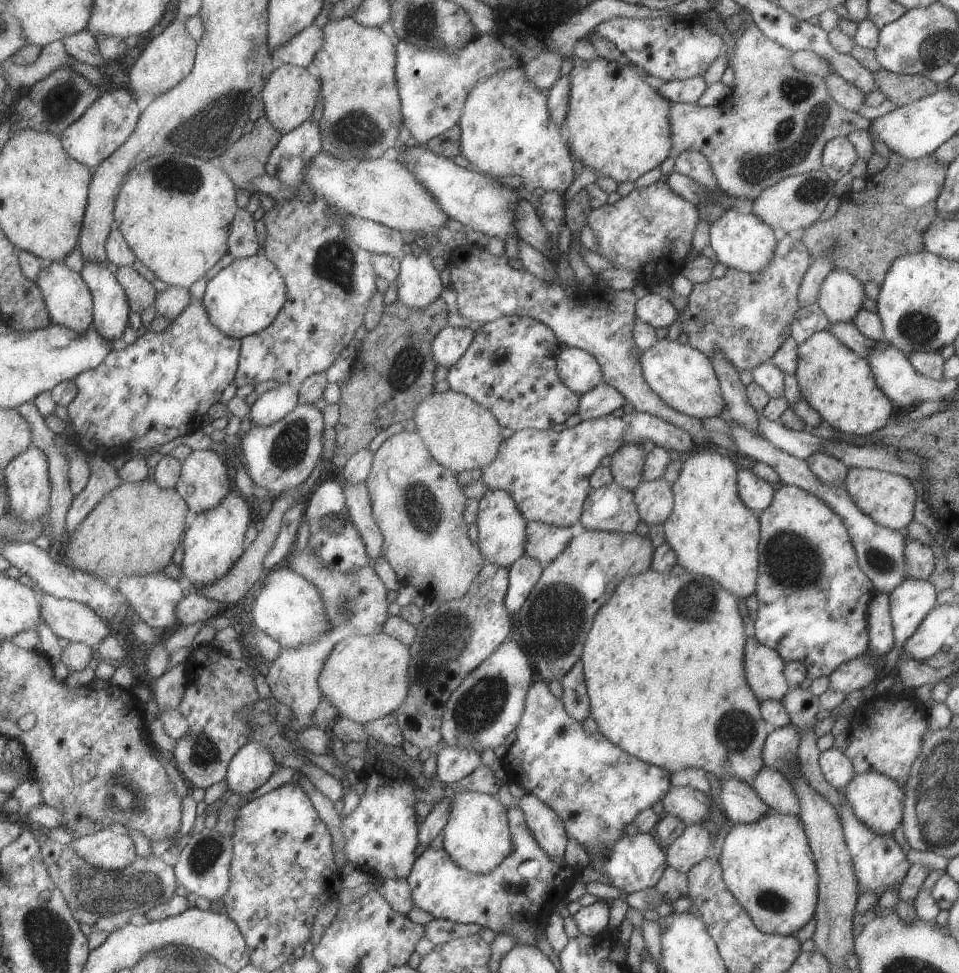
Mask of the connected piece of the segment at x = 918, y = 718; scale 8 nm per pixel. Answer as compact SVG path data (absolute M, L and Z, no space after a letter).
M889 692L865 699L849 717L847 731L850 734L849 744L842 750L845 758L851 762L855 774L875 773L884 774L887 778L905 786L911 763L918 757L921 750L922 734L928 728L927 709L916 698L903 694Z

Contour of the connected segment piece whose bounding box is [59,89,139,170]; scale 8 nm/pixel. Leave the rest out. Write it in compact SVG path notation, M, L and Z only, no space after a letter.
M116 89L104 90L102 95L89 106L84 116L61 133L59 138L65 150L73 158L95 170L101 161L111 156L133 134L136 128L135 122L138 121L137 116L139 116L139 108L135 100L129 96L129 92Z

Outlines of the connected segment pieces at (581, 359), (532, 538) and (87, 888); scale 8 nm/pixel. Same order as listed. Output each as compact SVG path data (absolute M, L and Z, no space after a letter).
M561 347L556 356L556 369L561 382L575 394L583 394L602 382L596 358L583 349Z
M539 521L526 522L524 554L537 561L542 568L565 550L574 536L584 531L582 524L554 527Z
M47 838L40 847L52 879L64 892L76 919L88 924L91 930L110 933L125 926L134 914L143 915L154 906L167 902L178 886L174 870L153 854L147 858L137 856L124 869L110 871L85 862L70 844L61 844Z

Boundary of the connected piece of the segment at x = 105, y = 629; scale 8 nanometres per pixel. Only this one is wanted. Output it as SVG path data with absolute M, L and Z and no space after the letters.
M45 592L39 598L44 622L57 636L67 638L70 643L85 643L92 647L112 633L109 624L83 603Z

